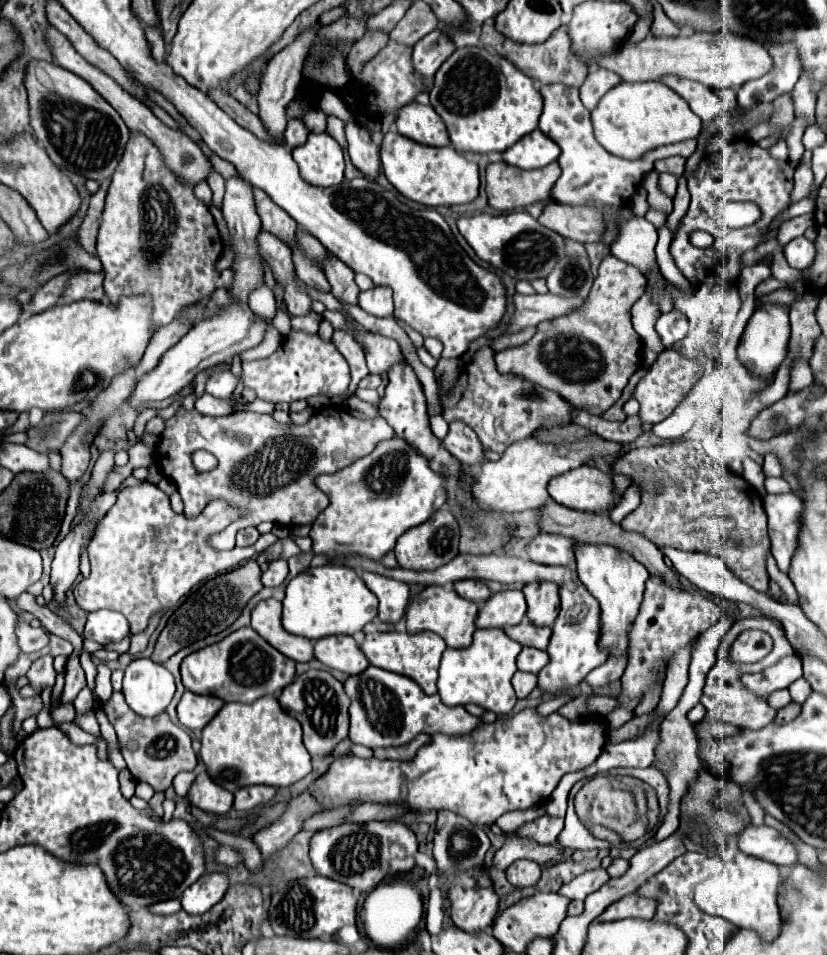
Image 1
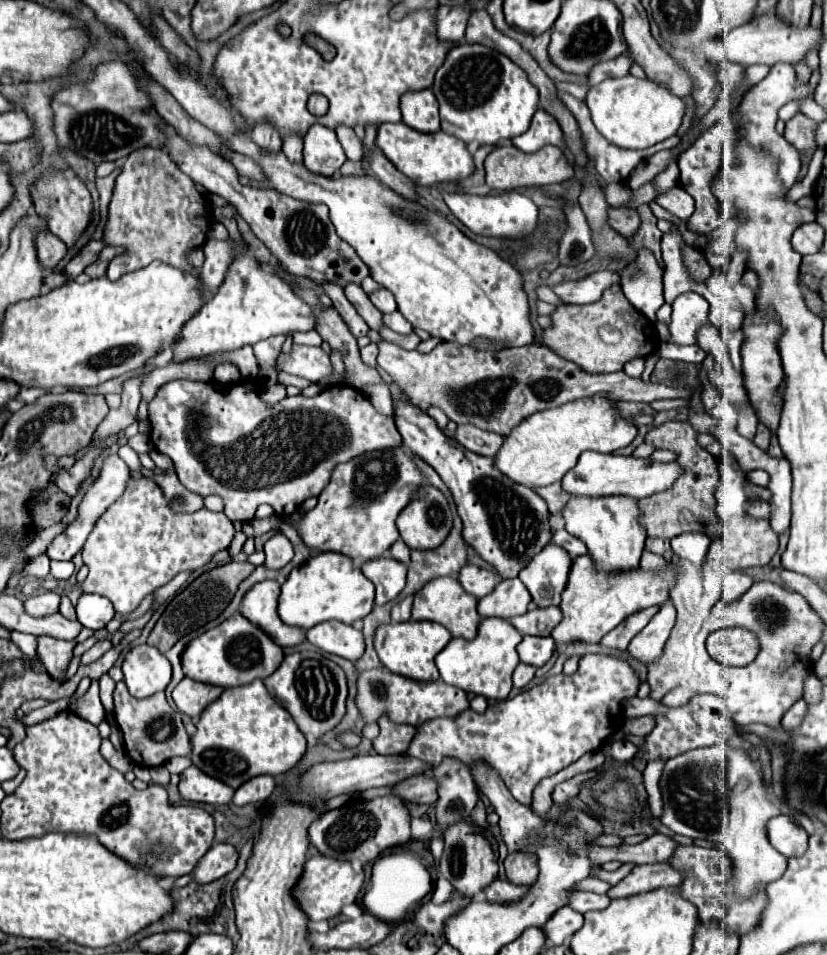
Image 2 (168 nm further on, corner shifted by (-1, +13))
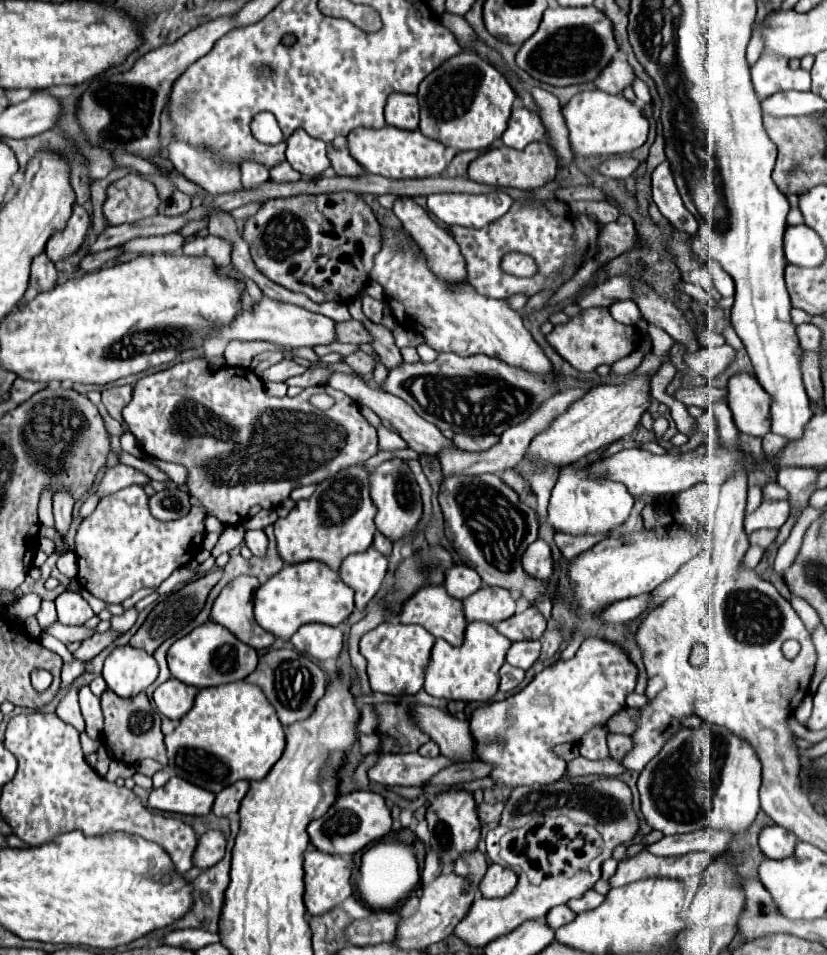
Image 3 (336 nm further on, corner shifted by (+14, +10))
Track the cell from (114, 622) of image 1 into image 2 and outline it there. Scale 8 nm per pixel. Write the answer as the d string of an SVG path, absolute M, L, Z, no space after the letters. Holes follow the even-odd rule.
M81 595L79 603L77 603L77 621L83 627L89 627L93 631L103 629L115 615L113 603L107 597L99 597L99 595Z

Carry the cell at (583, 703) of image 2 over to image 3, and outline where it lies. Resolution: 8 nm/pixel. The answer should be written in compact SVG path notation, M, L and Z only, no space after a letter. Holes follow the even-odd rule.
M586 638L570 660L546 666L518 694L474 710L470 730L478 758L496 766L490 776L498 786L516 788L560 780L566 762L556 758L554 746L578 742L592 726L606 724L614 712L624 708L624 692L634 692L636 678L638 668L618 644Z

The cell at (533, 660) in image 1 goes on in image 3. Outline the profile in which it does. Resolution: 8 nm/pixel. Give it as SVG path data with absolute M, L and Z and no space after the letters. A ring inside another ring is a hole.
M538 640L512 642L512 646L506 652L506 662L516 668L528 670L538 660L538 656L540 656L540 642Z

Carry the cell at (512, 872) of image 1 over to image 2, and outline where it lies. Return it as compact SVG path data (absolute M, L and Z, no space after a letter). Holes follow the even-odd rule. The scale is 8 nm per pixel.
M509 853L505 859L505 873L511 883L533 883L539 875L537 857L533 853Z

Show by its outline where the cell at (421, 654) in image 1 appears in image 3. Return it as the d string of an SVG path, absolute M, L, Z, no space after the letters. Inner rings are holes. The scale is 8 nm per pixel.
M382 622L374 630L366 632L360 640L360 654L368 660L368 678L372 692L382 694L416 694L424 684L424 670L430 662L430 652L436 638L416 626L400 622Z

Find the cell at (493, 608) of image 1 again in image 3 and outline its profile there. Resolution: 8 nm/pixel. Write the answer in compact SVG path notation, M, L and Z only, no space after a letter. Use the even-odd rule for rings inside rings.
M484 586L468 600L464 600L464 614L468 622L484 620L488 624L498 624L510 618L516 610L516 602L512 594L504 588Z

